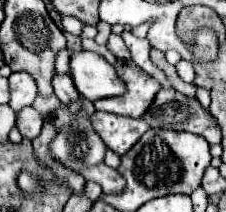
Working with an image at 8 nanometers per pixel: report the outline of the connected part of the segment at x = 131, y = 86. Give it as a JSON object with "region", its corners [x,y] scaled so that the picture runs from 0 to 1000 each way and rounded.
{"region":[[[513,283],[504,330],[549,377],[558,434],[540,453],[425,472],[416,509],[566,557],[619,557],[655,519],[690,434],[708,425],[708,396],[681,368],[664,368],[628,321],[566,283]]]}

